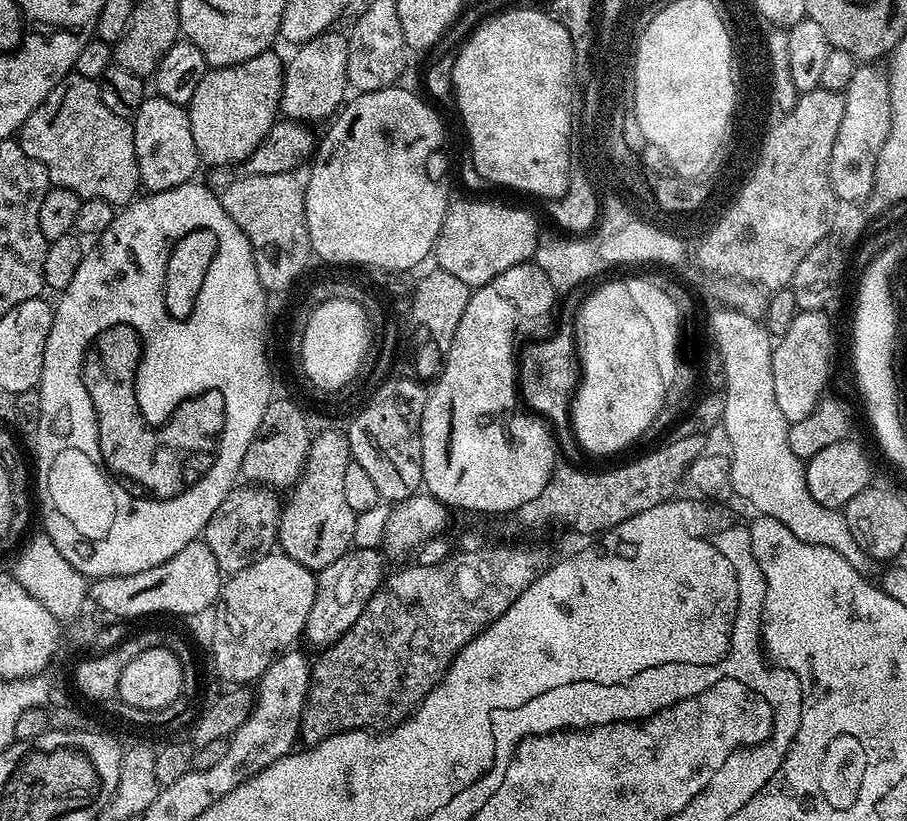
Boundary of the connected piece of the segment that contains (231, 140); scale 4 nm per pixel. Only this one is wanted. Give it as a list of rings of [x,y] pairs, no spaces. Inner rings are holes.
[[[269,50],[241,64],[212,68],[198,82],[194,98],[186,106],[190,118],[190,134],[194,134],[194,146],[201,161],[208,166],[236,166],[248,157],[268,136],[272,125],[277,123],[280,95],[284,85],[284,64]]]

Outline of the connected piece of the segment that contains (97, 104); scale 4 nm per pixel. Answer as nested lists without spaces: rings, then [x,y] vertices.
[[[75,70],[62,77],[29,114],[18,133],[18,143],[30,158],[46,166],[55,187],[70,190],[81,200],[102,198],[113,206],[123,206],[141,187],[131,123],[106,110],[99,83],[82,78]]]

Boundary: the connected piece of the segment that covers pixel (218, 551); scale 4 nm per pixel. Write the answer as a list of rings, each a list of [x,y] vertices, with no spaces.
[[[263,486],[240,487],[233,487],[222,506],[210,514],[210,522],[206,522],[202,533],[204,544],[210,546],[210,554],[225,577],[238,574],[238,570],[246,570],[246,566],[254,566],[258,558],[271,554],[280,535],[282,506],[276,502],[277,493]]]

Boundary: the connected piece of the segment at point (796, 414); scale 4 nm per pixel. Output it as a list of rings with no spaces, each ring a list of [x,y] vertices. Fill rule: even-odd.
[[[797,311],[794,322],[790,322],[790,330],[775,341],[772,349],[774,402],[778,402],[778,410],[782,410],[789,424],[802,422],[825,395],[828,371],[832,368],[832,324],[824,315],[823,311]]]

